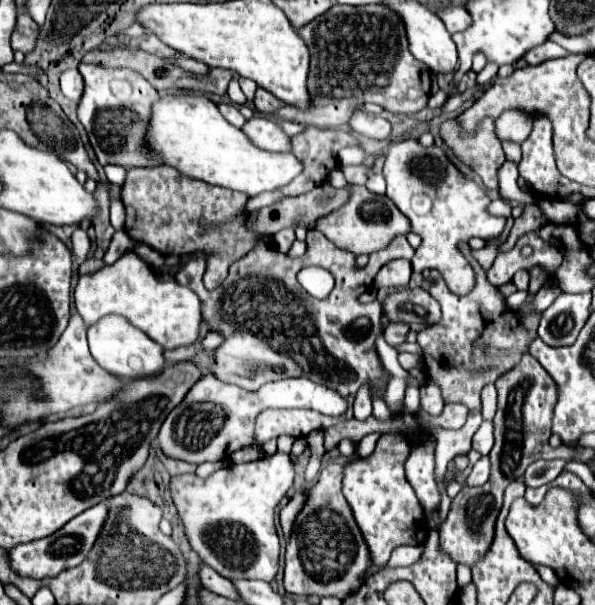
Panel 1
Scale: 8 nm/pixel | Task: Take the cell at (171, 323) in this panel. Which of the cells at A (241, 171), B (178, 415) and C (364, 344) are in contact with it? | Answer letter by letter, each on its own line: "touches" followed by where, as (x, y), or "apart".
A: apart
B: apart
C: touches (195, 293)

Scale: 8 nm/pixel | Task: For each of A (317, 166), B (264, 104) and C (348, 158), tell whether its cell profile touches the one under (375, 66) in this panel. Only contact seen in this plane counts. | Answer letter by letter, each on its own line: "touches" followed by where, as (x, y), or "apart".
A: touches (325, 127)
B: touches (277, 110)
C: apart

